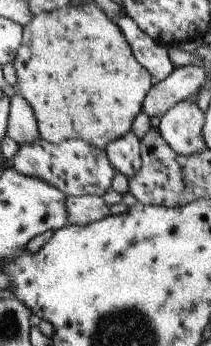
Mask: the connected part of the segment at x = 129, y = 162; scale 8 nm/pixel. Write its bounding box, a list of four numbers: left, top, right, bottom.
[105,130,141,180]

